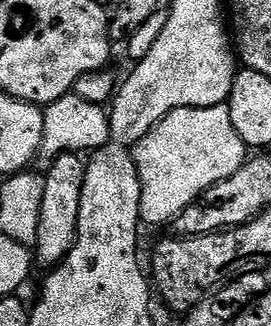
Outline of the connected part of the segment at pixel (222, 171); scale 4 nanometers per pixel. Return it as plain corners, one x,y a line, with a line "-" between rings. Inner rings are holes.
227,104
201,109
176,109
166,115
134,147
136,170
140,176
142,199
140,200
140,219
145,226
167,226
190,203
200,200
209,191
215,190
221,181
228,180
234,171
244,166
246,146
238,139
234,123
230,123
230,111

